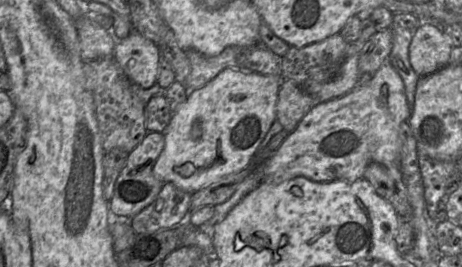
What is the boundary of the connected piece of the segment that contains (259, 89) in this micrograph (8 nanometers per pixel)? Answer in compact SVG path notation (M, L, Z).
M229 67L204 86L189 92L186 101L172 113L163 132L164 147L152 168L153 175L162 183L172 183L177 188L193 194L250 166L255 162L259 146L276 120L280 88L280 76L262 75Z

